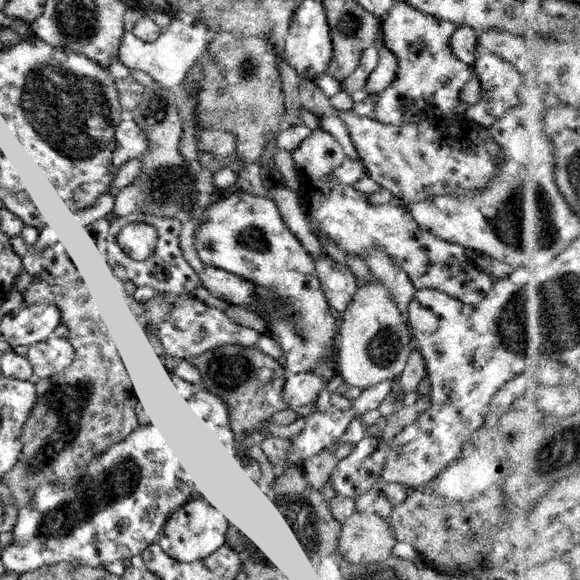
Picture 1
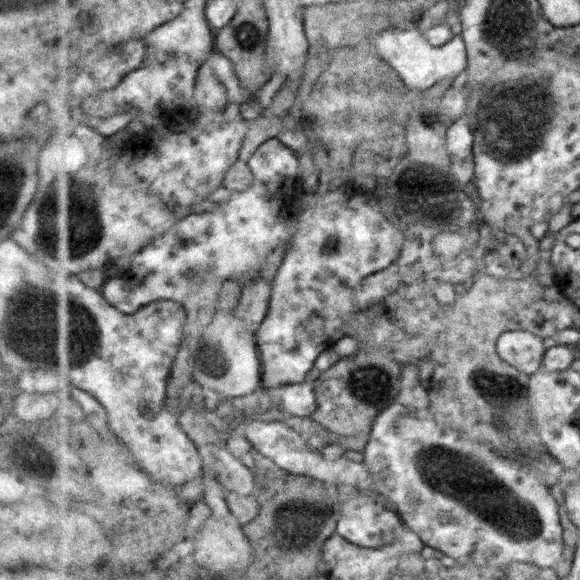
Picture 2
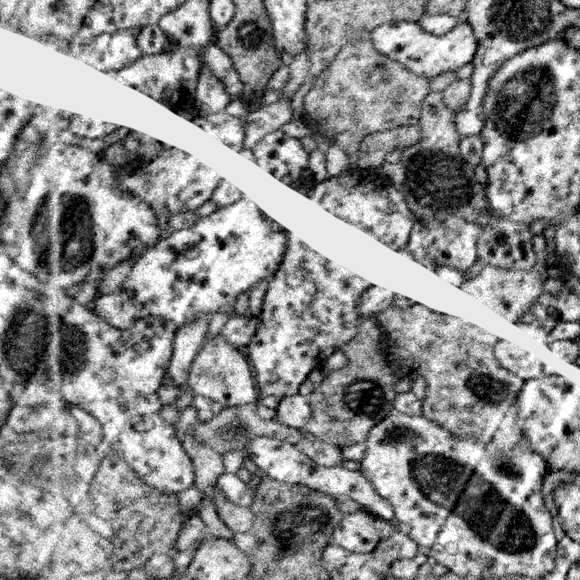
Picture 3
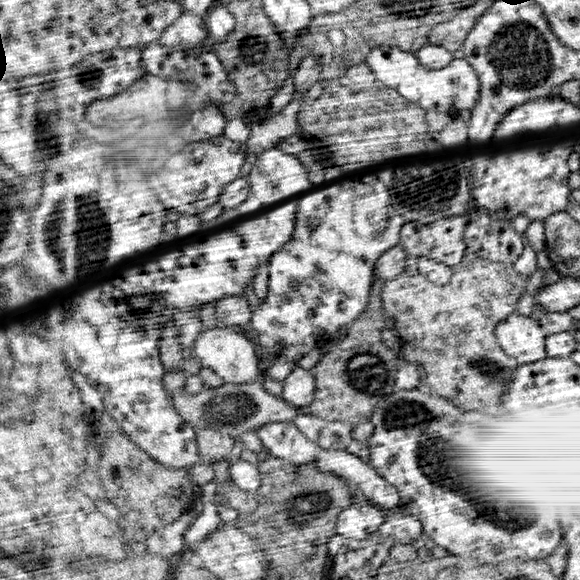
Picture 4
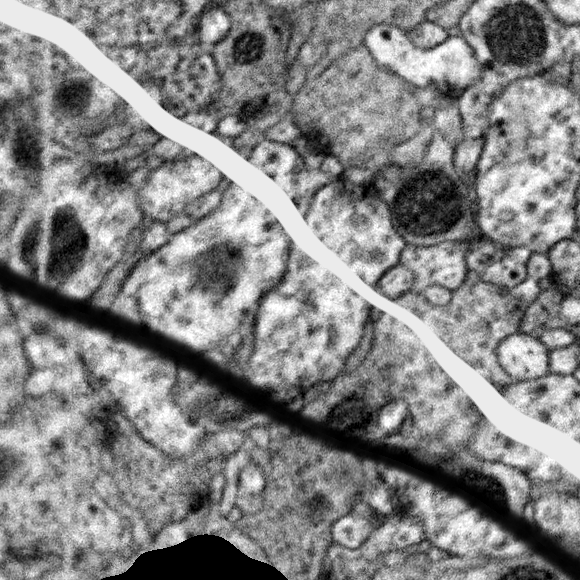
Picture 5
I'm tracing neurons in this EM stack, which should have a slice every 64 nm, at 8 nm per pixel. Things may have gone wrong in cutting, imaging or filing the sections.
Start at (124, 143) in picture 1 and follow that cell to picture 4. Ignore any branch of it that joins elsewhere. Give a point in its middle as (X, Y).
(515, 54)

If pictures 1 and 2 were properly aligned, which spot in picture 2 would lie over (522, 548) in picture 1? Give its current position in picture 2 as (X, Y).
(61, 551)

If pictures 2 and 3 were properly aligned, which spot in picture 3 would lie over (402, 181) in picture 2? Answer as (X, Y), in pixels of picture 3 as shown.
(409, 168)

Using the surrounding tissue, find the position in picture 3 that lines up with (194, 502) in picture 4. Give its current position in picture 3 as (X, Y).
(190, 522)

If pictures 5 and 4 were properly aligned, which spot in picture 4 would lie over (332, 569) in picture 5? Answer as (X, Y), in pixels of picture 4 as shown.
(338, 560)

